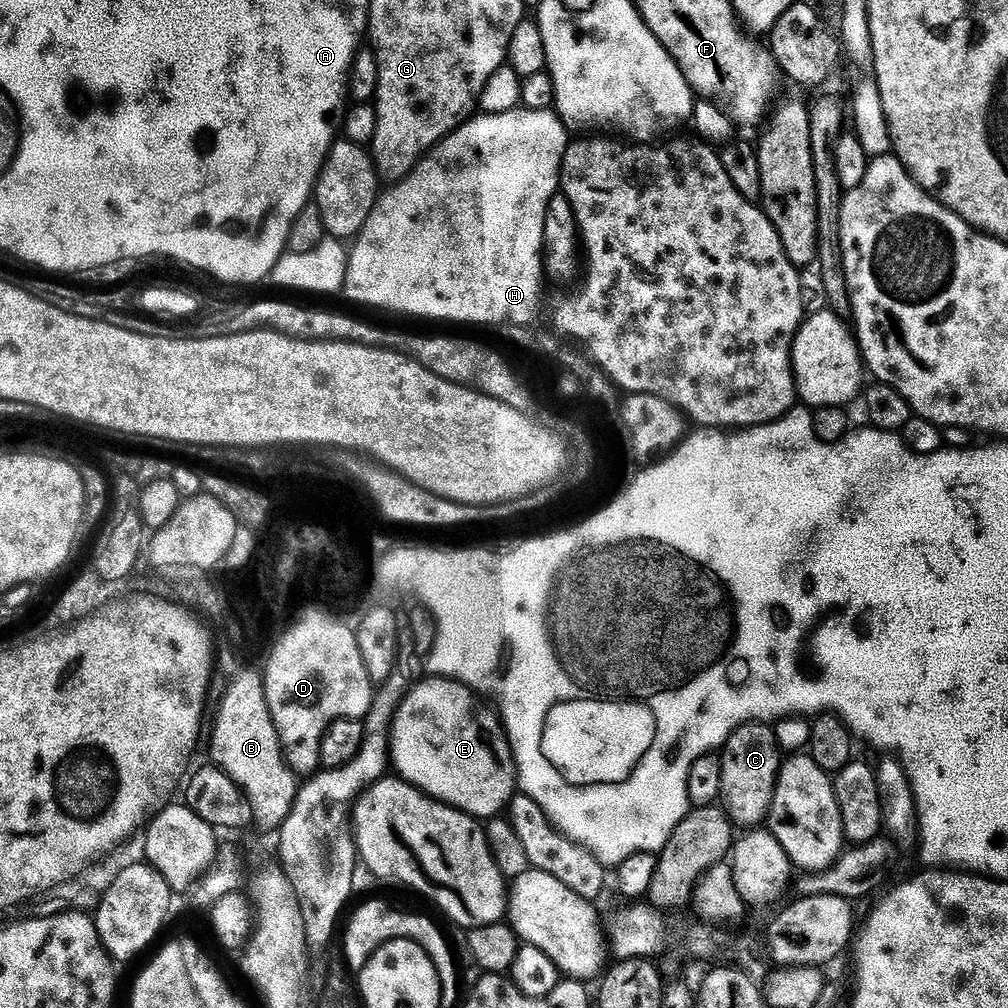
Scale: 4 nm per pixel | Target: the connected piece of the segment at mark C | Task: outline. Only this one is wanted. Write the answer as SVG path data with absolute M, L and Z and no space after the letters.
M764 722L744 724L724 743L719 753L721 790L719 799L729 820L740 830L756 830L768 819L776 781L780 779L782 753L776 741L776 729Z

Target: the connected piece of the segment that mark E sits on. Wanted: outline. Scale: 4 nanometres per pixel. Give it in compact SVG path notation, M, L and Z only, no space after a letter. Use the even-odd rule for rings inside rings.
M447 678L428 679L432 680L421 679L404 697L392 723L390 760L400 771L397 772L399 779L469 816L499 817L518 788L516 761L512 758L512 745L508 743L508 733L504 731L501 717L493 709L492 713L486 705L480 704L481 697L467 684Z

